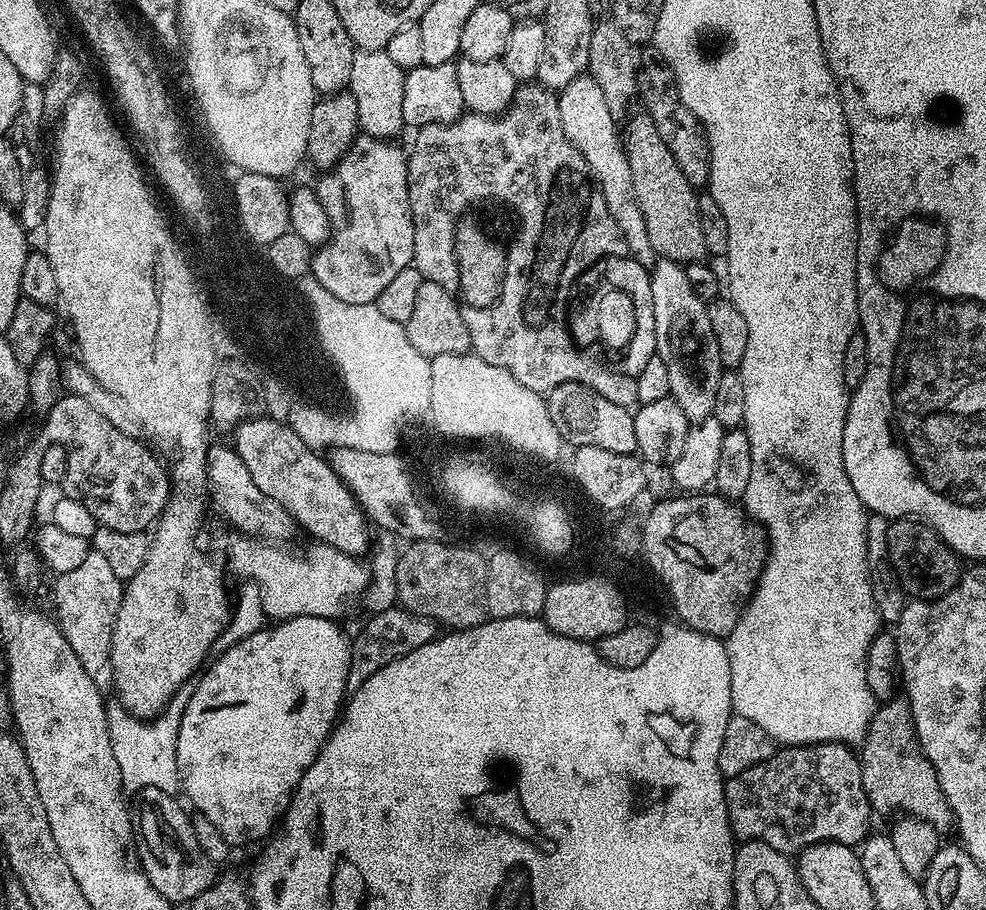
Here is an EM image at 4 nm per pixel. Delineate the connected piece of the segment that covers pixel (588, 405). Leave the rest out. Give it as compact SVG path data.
M568 386L557 390L547 397L546 403L550 410L550 418L554 426L558 426L558 434L565 445L572 444L573 449L597 448L606 450L615 456L631 457L636 452L636 439L634 438L634 415L629 409L614 406L594 392L582 386Z

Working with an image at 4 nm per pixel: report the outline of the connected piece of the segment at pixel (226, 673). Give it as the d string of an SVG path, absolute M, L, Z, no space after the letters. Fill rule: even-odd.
M296 617L293 620L280 622L272 626L276 628L265 626L259 632L250 634L242 642L235 644L230 650L219 653L215 657L216 661L213 659L203 669L199 679L195 681L194 698L190 698L190 702L186 706L186 714L182 714L182 726L178 726L176 761L180 771L180 783L183 795L188 795L189 802L197 808L195 811L199 815L205 816L230 846L252 844L255 840L260 839L260 841L263 841L277 827L278 821L288 808L288 803L292 801L292 794L295 792L298 782L302 782L302 774L312 765L314 758L328 741L328 736L331 734L342 711L342 705L345 703L346 693L348 692L350 640L349 637L344 637L335 628L336 626L335 623L323 620L320 617Z

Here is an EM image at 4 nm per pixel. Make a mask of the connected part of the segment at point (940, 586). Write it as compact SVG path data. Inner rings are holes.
M896 518L889 523L888 562L896 583L909 597L917 600L940 599L959 584L962 575L961 557L935 530L916 518Z

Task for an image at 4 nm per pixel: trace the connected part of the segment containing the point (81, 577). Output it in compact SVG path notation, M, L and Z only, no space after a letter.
M89 551L88 557L75 570L61 572L56 580L56 612L54 619L59 624L70 650L78 654L82 670L90 674L95 684L111 685L112 682L112 639L118 618L125 585L116 577L114 570L102 554Z

